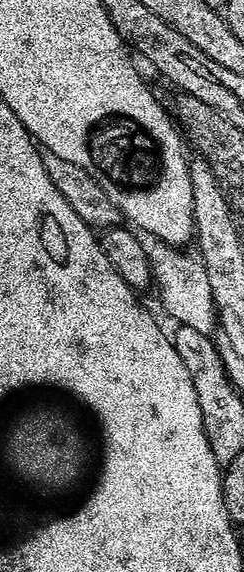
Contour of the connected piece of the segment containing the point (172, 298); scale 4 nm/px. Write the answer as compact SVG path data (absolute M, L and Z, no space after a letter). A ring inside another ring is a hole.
M149 234L140 237L142 249L150 260L152 283L158 290L166 312L178 325L190 326L201 334L210 335L218 327L218 312L207 278L207 270L198 252L189 254L186 249L167 245L159 236Z

